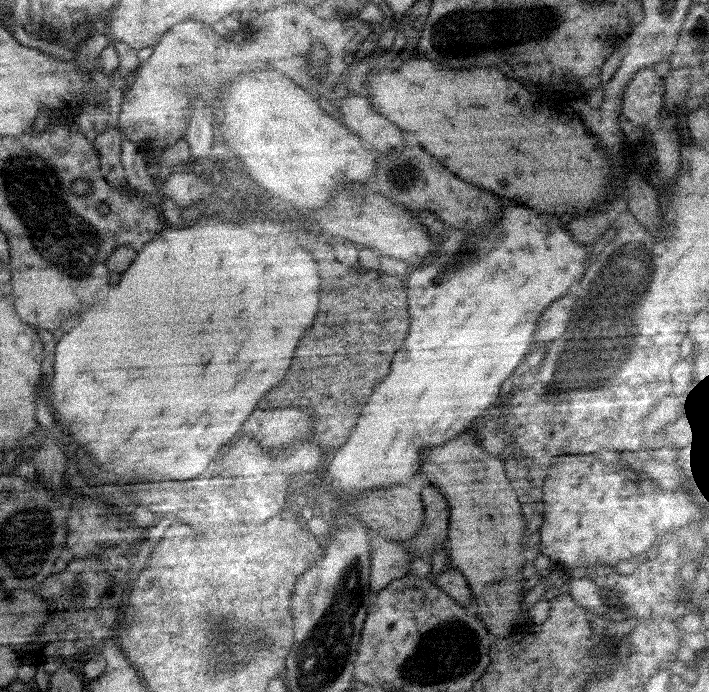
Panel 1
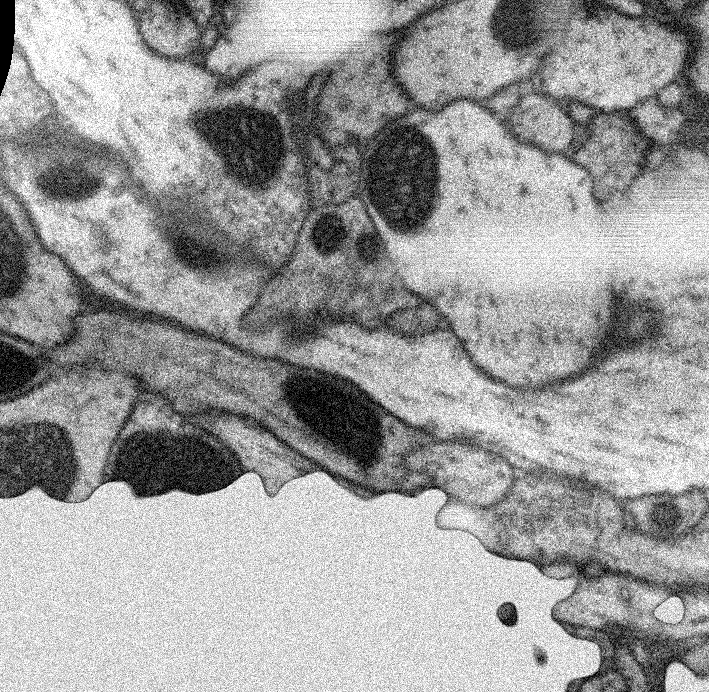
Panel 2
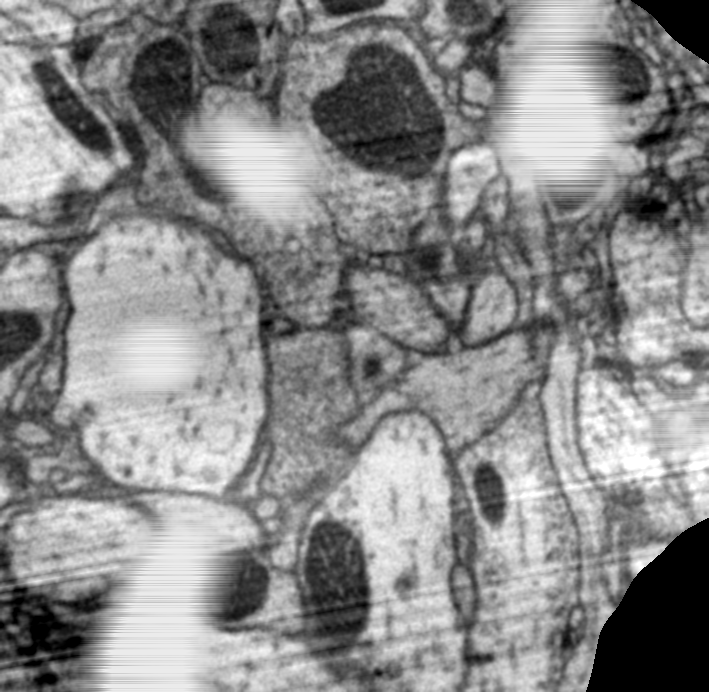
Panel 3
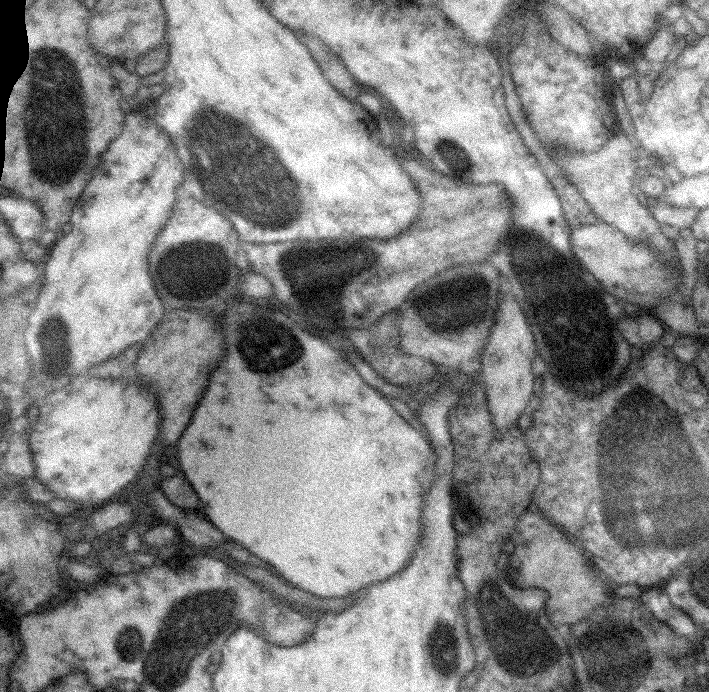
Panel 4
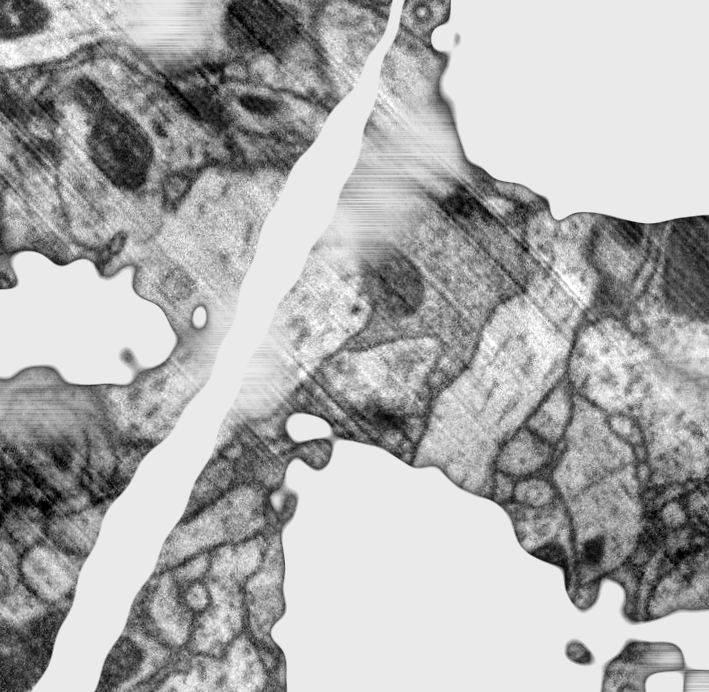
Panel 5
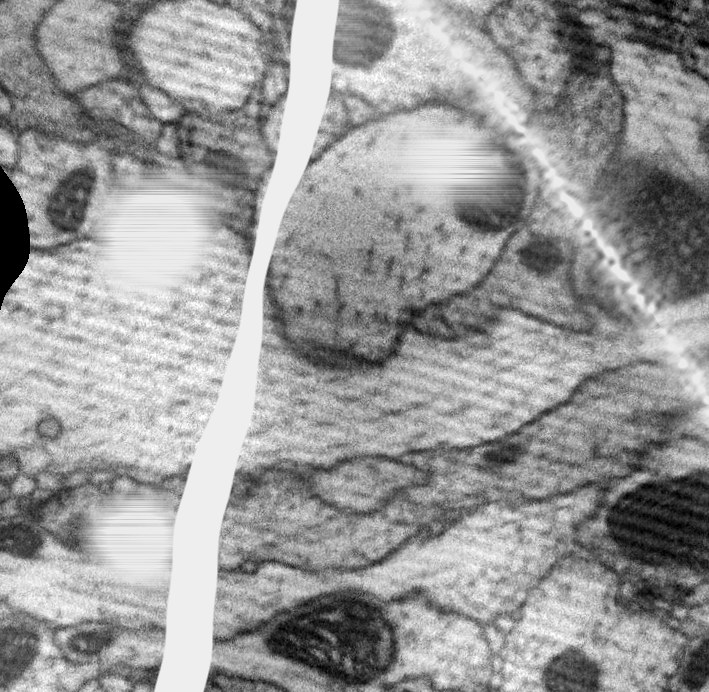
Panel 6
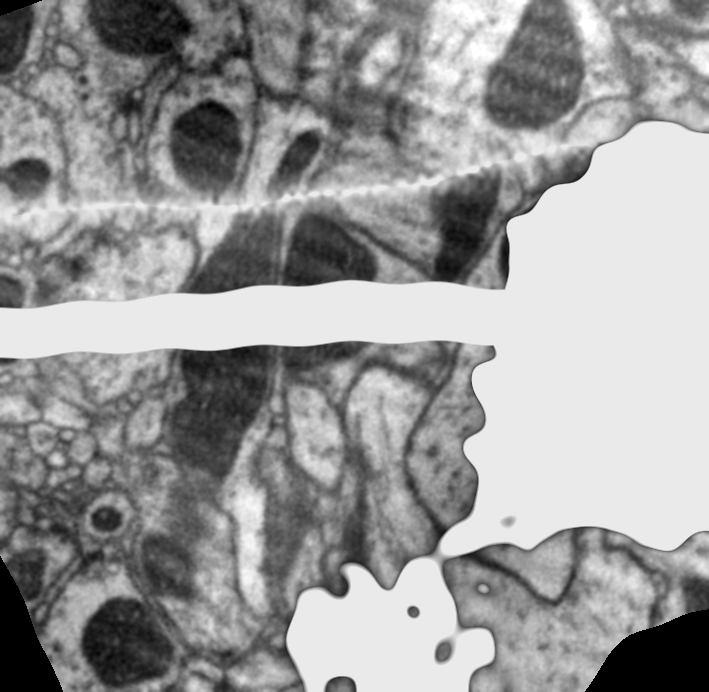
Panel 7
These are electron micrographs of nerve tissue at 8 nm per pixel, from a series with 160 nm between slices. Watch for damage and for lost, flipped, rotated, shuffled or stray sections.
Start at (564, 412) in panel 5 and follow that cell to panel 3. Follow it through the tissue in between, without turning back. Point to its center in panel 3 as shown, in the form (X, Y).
(492, 310)

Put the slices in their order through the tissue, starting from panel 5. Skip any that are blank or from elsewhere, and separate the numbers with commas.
5, 1, 3, 4, 7, 2, 6

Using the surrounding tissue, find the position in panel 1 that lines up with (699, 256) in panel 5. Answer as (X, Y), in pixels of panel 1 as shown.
(603, 329)

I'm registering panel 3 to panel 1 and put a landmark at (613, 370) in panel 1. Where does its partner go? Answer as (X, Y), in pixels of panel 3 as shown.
(529, 564)

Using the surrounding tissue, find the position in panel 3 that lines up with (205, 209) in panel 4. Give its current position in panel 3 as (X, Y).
(278, 616)

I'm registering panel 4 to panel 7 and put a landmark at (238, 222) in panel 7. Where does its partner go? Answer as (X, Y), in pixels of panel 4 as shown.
(536, 240)

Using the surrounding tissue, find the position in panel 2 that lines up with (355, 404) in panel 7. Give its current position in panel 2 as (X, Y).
(424, 423)

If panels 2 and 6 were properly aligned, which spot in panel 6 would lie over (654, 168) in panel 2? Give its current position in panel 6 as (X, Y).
(191, 168)

